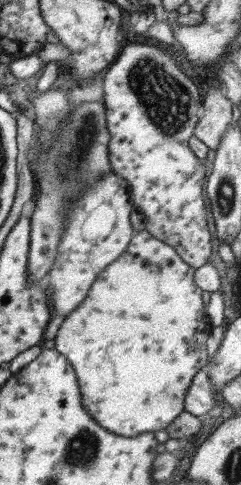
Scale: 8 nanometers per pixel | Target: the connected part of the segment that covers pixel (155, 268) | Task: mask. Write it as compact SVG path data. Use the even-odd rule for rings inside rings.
M145 229L133 232L132 238L123 253L97 274L97 279L94 283L91 283L91 289L87 291L83 302L79 303L79 307L75 307L75 311L71 311L59 325L53 342L55 342L55 351L71 363L82 406L99 427L103 427L105 431L109 431L113 435L133 437L165 430L165 427L173 421L173 418L184 411L183 398L187 387L190 386L191 378L197 371L205 369L206 365L209 364L204 345L209 328L204 320L206 308L203 305L201 294L199 287L194 285L194 269L189 267L170 245L155 239Z

